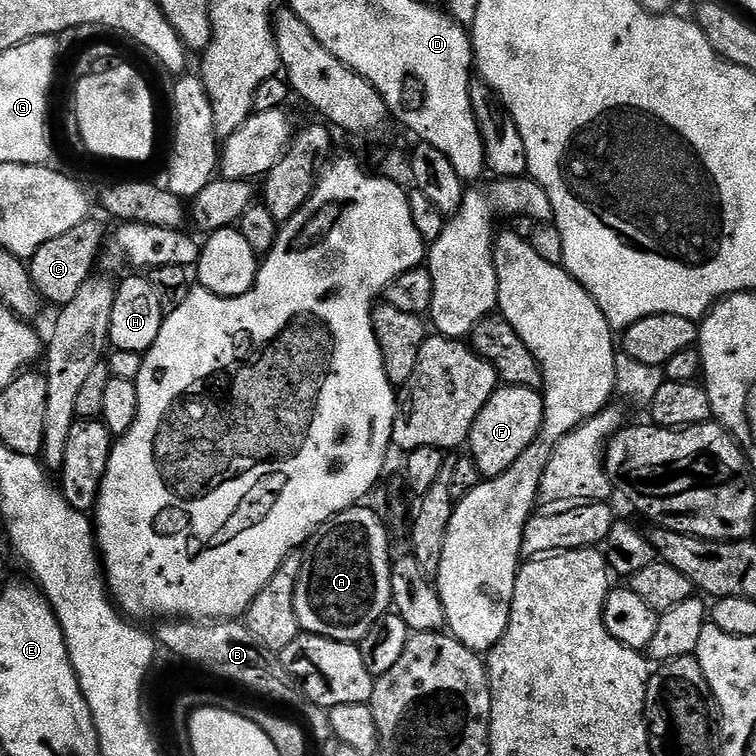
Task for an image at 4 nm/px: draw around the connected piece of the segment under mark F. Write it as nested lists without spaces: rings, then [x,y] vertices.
[[[517,384],[497,387],[490,402],[482,406],[478,418],[474,418],[474,426],[468,435],[466,445],[470,457],[476,464],[481,477],[501,476],[538,438],[542,430],[544,417],[544,397],[540,392],[523,388]]]

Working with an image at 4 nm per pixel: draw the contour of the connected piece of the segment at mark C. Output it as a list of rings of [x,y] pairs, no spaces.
[[[89,218],[74,226],[74,230],[66,230],[66,234],[58,234],[51,242],[46,242],[30,257],[28,272],[41,297],[55,306],[63,306],[78,294],[78,290],[93,275],[92,267],[100,256],[100,247],[106,244],[106,232],[95,218]]]

